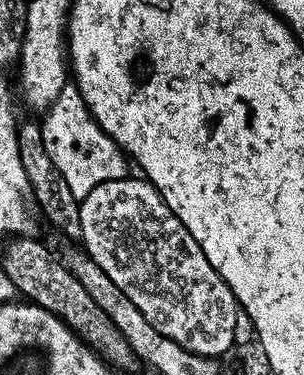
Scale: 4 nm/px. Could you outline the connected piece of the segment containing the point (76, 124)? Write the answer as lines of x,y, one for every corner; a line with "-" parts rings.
65,83
59,96
45,111
41,130
47,155
50,160
54,160
55,167
62,173
62,178
66,180
76,199
83,201
98,184
129,177
130,164
127,157
93,120
92,113
86,108
85,100
75,83

